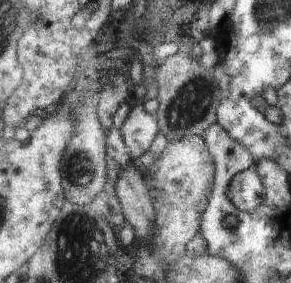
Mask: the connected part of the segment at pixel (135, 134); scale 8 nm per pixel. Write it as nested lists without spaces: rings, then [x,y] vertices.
[[[144,104],[134,105],[129,119],[122,127],[127,145],[136,160],[143,157],[161,133],[160,121],[155,114],[147,112]]]

